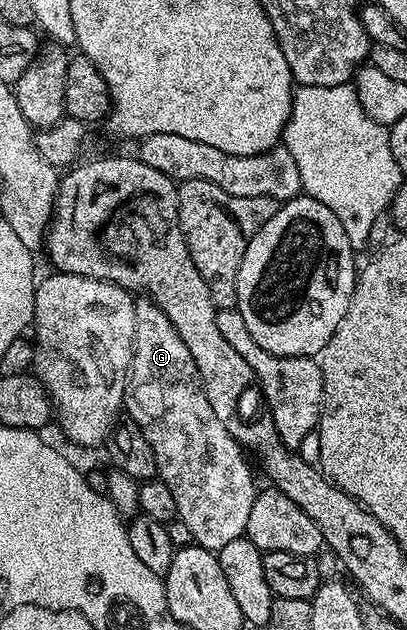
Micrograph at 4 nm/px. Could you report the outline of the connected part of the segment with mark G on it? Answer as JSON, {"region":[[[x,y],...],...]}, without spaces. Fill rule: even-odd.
{"region":[[[152,300],[134,301],[135,340],[133,341],[133,365],[125,383],[124,409],[128,417],[147,436],[147,444],[155,452],[157,473],[160,481],[171,488],[175,496],[177,518],[191,528],[194,543],[204,550],[218,551],[223,544],[242,537],[247,528],[247,516],[251,516],[251,504],[257,499],[259,486],[253,483],[250,459],[240,442],[229,433],[229,429],[215,416],[211,404],[207,404],[205,389],[197,374],[195,360],[187,352],[187,344],[179,336],[175,324]]]}

